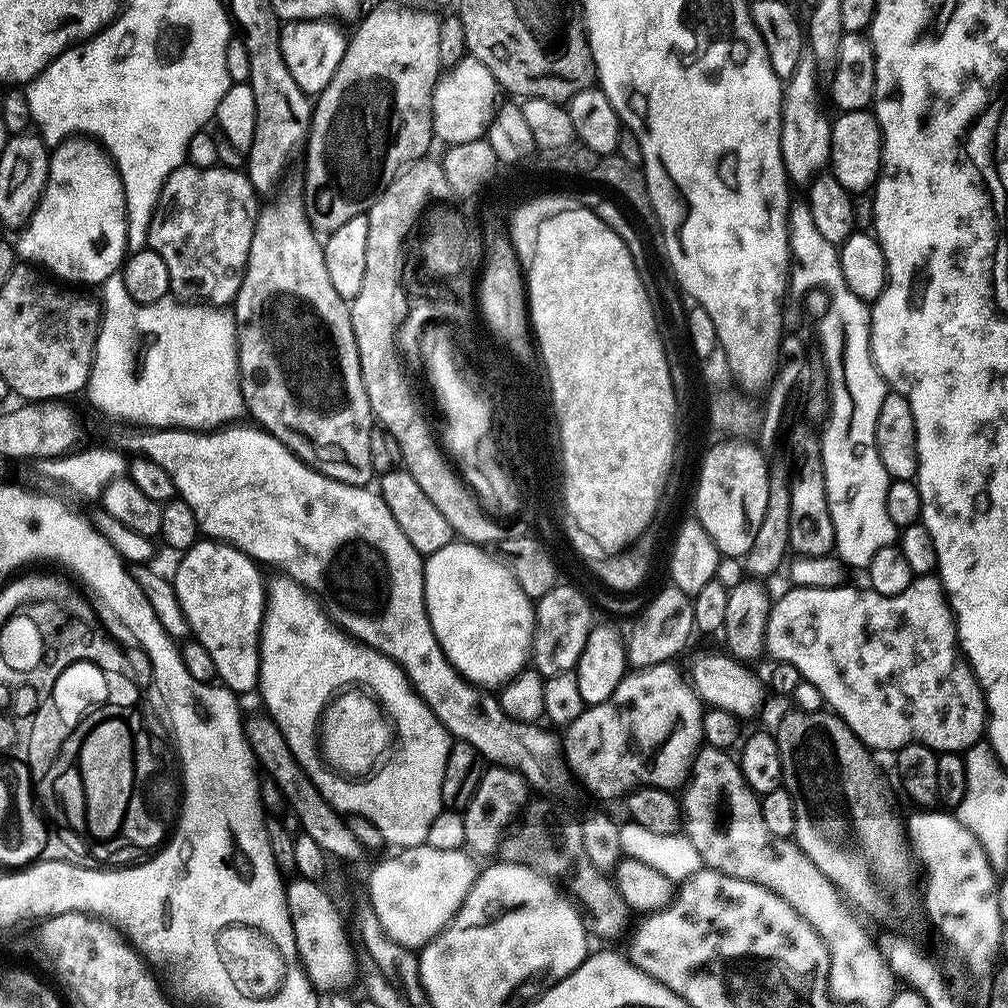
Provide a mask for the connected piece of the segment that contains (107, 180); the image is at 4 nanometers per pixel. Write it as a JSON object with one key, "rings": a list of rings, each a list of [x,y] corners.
{"rings":[[[69,138],[63,144],[55,145],[48,162],[48,181],[40,204],[27,225],[19,229],[17,236],[20,237],[14,240],[17,257],[29,265],[39,266],[45,273],[53,272],[57,276],[57,281],[67,282],[72,286],[100,286],[121,271],[126,253],[129,251],[128,235],[130,229],[124,183],[120,180],[120,174],[116,171],[111,156],[92,138]]]}

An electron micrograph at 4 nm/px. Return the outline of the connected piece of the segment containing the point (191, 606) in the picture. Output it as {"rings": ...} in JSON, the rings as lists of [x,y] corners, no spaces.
{"rings":[[[204,538],[181,555],[174,581],[178,602],[192,627],[194,640],[204,647],[205,654],[212,659],[220,675],[219,683],[237,694],[248,692],[251,688],[253,691],[260,682],[260,625],[264,623],[266,611],[266,580],[264,584],[259,570],[257,561],[239,548]]]}

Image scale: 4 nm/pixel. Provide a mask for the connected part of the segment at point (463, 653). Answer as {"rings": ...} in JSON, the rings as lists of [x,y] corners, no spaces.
{"rings":[[[453,542],[424,560],[424,604],[428,607],[428,617],[440,649],[456,671],[471,684],[503,686],[524,671],[529,663],[532,635],[536,629],[533,597],[525,594],[506,565],[481,545]]]}

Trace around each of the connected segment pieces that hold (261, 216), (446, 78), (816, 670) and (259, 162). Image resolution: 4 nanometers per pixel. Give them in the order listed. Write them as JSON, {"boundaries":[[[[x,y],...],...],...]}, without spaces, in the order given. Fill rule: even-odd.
{"boundaries":[[[[290,196],[277,208],[259,209],[254,238],[250,242],[248,263],[244,265],[244,281],[234,301],[234,318],[242,318],[242,322],[250,320],[250,306],[260,304],[258,332],[262,338],[262,346],[266,348],[268,360],[276,368],[272,376],[274,384],[266,384],[264,390],[262,386],[256,388],[258,394],[260,392],[264,394],[266,402],[251,404],[254,410],[246,410],[246,412],[261,428],[270,426],[270,418],[278,416],[276,422],[284,420],[287,428],[280,428],[280,430],[275,428],[272,435],[283,441],[287,441],[290,433],[294,434],[294,432],[305,436],[310,443],[316,444],[316,456],[324,463],[323,471],[332,479],[343,484],[368,486],[374,480],[374,469],[370,458],[370,438],[374,417],[370,398],[366,394],[366,386],[362,382],[358,342],[354,342],[352,310],[349,301],[344,300],[342,294],[338,294],[338,290],[334,290],[334,282],[330,282],[330,274],[326,274],[321,237],[314,231],[314,225],[306,211],[305,201],[301,200],[296,196]],[[290,402],[298,412],[284,410],[284,408],[290,408]]],[[[468,54],[457,64],[451,65],[437,80],[436,88],[432,91],[432,130],[435,139],[445,140],[443,143],[448,146],[481,139],[492,122],[494,107],[498,102],[496,92],[498,93],[498,85],[492,72],[478,58]]],[[[935,575],[917,576],[912,585],[902,594],[897,596],[883,596],[871,590],[860,588],[798,588],[789,587],[789,592],[780,601],[771,605],[768,613],[768,639],[766,641],[767,651],[776,652],[777,661],[785,660],[794,666],[798,666],[801,677],[810,681],[818,690],[822,690],[822,698],[825,705],[835,715],[844,721],[849,728],[862,741],[865,748],[877,750],[881,748],[889,754],[905,748],[908,744],[925,744],[930,746],[938,754],[941,752],[959,752],[981,743],[986,732],[986,705],[984,702],[984,691],[980,688],[976,675],[968,661],[958,655],[958,641],[956,638],[956,621],[952,615],[952,609],[948,603],[948,597],[944,585],[940,583]]],[[[250,42],[246,48],[254,50],[250,53],[250,78],[247,84],[254,90],[256,106],[256,129],[252,147],[246,152],[246,175],[252,189],[257,194],[264,194],[275,190],[288,159],[295,154],[300,143],[303,145],[309,139],[314,104],[309,93],[303,92],[298,82],[294,82],[294,74],[290,74],[286,58],[282,58],[282,54],[268,52],[268,42]]]]}

